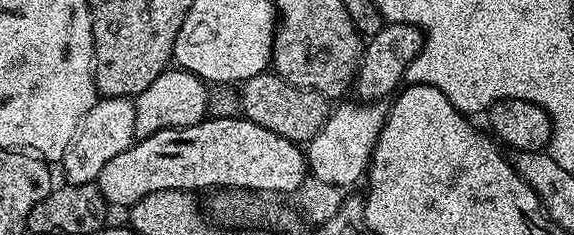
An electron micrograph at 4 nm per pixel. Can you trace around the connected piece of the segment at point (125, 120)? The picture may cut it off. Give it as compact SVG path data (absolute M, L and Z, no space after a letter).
M125 96L96 99L93 110L85 114L85 118L79 124L79 131L72 138L71 145L65 150L61 161L62 179L68 184L96 183L104 166L116 154L121 154L121 150L134 144L136 139L134 103Z

